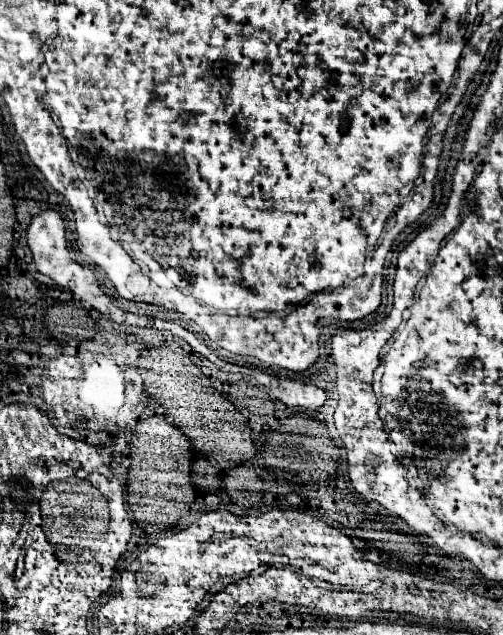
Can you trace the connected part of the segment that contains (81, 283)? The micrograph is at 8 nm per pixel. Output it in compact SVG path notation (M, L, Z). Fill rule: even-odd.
M51 208L39 212L39 214L31 220L31 224L29 224L29 228L27 228L27 244L29 244L31 252L33 252L33 260L35 260L35 264L37 264L37 270L39 270L41 274L53 278L59 286L73 290L75 296L79 296L79 298L91 298L91 296L103 292L101 286L99 286L99 282L97 282L97 278L95 278L95 272L93 272L91 268L87 268L87 266L81 266L79 262L71 260L69 250L67 250L67 240L65 236L66 223L63 222L61 214L55 212L55 210L51 210Z

